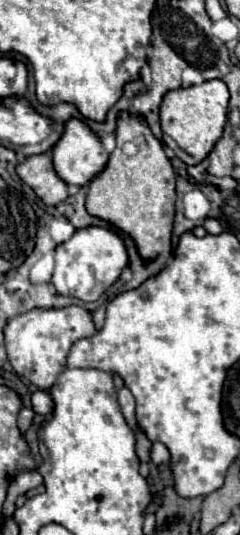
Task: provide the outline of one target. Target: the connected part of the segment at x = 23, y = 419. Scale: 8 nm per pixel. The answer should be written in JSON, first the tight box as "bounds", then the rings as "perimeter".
{"bounds":[18,407,34,433],"perimeter":[[[24,407],[22,411],[20,411],[20,415],[18,415],[18,427],[20,427],[20,431],[22,433],[26,433],[28,431],[28,427],[32,425],[32,419],[34,419],[34,409],[32,407]]]}

